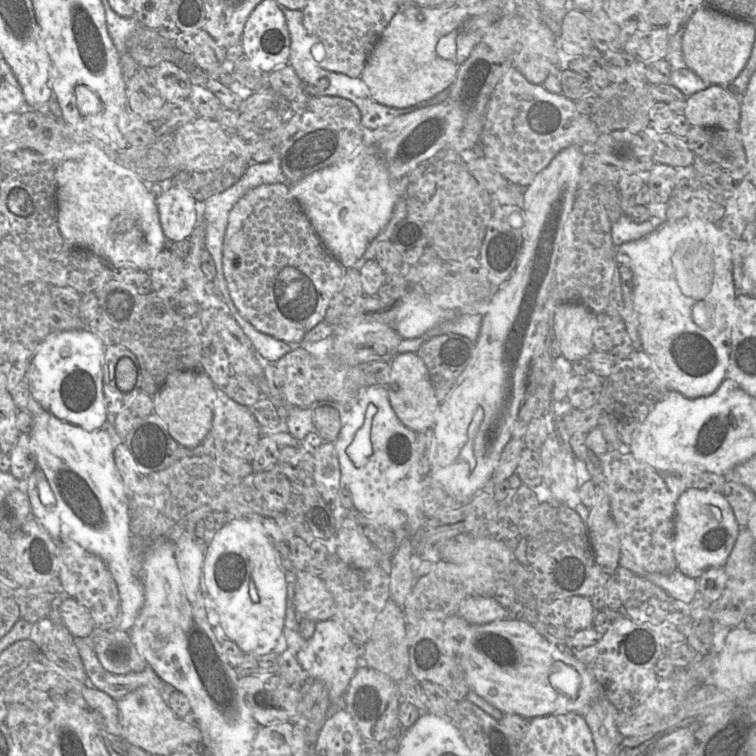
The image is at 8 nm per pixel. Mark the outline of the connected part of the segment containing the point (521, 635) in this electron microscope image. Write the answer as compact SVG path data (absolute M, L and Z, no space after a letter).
M502 619L487 624L471 624L467 630L467 635L460 645L459 657L471 691L475 692L477 695L502 711L504 714L517 714L526 719L566 713L577 713L584 716L584 714L590 708L591 704L597 698L603 696L603 688L601 684L598 682L587 665L575 657L574 654L564 652L561 646L548 641L535 629L534 625L526 622L525 620Z

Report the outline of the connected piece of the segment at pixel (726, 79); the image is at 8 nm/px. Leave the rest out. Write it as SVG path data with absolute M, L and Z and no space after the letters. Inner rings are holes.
M709 7L696 10L684 27L682 53L686 65L710 85L728 87L746 66L755 40L753 21L737 19Z

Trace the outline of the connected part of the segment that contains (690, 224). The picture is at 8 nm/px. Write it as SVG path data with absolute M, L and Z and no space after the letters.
M699 218L682 219L676 222L665 222L656 230L636 240L625 242L619 246L615 246L615 260L618 265L627 265L633 272L633 302L638 318L639 335L641 339L641 349L649 356L656 367L656 372L669 390L678 391L688 398L698 398L708 396L714 393L728 374L728 364L731 350L731 314L724 317L724 311L713 317L705 317L708 309L706 301L716 299L735 300L738 294L747 294L733 282L732 278L732 261L730 238L720 229L718 223L711 223Z

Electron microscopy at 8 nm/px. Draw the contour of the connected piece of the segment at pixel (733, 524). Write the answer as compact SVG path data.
M687 488L675 502L674 555L677 569L697 579L711 567L724 567L741 527L722 493Z

